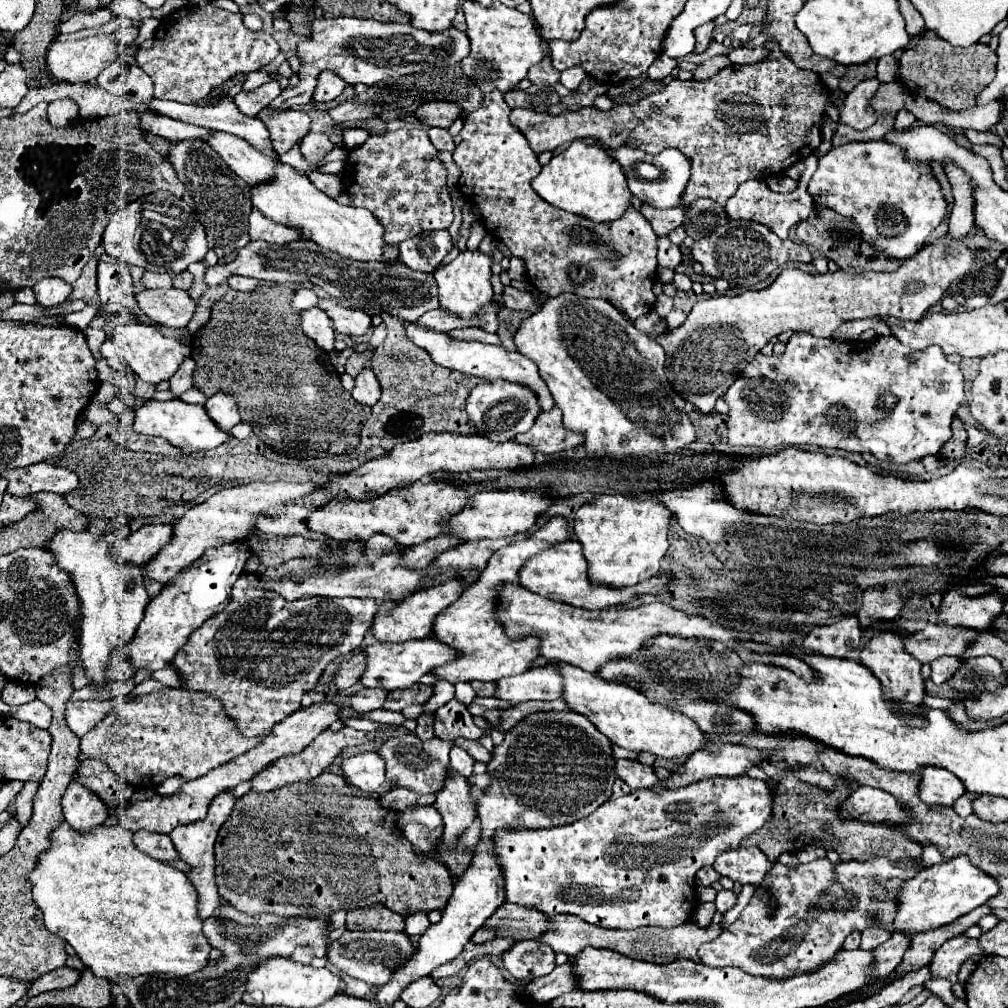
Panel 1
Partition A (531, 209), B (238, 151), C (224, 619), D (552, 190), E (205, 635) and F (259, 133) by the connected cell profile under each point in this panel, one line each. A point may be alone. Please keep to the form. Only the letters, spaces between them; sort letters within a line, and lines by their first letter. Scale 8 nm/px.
A
B
C E
D
F

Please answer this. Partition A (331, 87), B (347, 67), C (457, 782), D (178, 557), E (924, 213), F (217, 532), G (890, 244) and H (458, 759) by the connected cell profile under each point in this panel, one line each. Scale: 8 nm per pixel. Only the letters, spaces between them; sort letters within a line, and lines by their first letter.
A
B
C
D F
E G
H

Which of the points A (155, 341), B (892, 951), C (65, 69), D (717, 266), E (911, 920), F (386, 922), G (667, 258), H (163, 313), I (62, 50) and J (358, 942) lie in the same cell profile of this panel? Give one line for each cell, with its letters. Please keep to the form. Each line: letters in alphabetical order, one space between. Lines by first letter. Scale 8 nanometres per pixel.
A
B
C I
D
E
F
G
H
J

